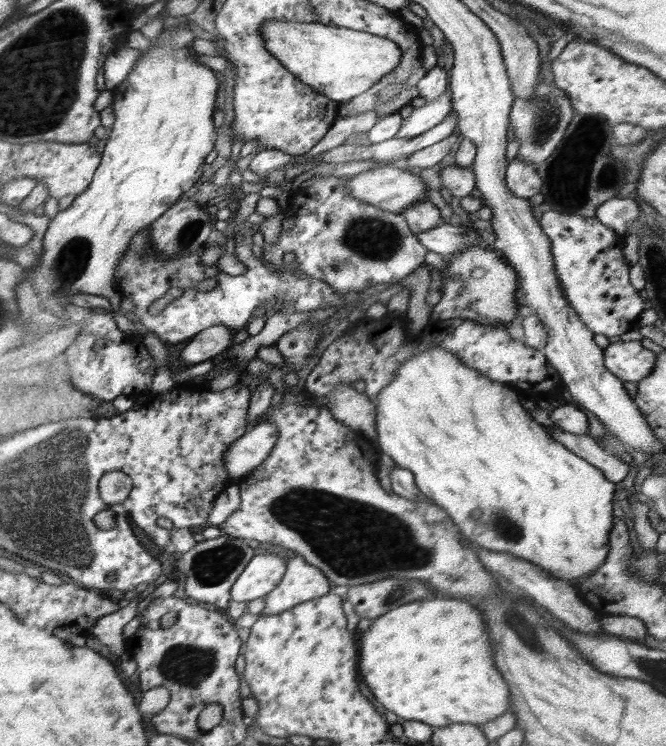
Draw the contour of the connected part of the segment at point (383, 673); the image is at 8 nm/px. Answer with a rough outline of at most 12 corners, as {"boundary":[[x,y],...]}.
{"boundary":[[402,604],[360,640],[378,702],[434,728],[510,709],[478,608]]}

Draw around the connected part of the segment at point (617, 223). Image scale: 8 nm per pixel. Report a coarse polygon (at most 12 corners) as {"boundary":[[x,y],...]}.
{"boundary":[[615,196],[595,217],[625,239],[640,214],[636,200]]}

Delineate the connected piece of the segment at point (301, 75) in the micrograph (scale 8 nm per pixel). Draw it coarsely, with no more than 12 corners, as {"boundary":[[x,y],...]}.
{"boundary":[[294,20],[264,47],[302,83],[350,100],[392,72],[393,40]]}

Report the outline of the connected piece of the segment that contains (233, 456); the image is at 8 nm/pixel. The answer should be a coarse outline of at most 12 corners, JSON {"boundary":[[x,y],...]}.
{"boundary":[[261,421],[226,449],[223,468],[237,483],[276,446],[276,424]]}

